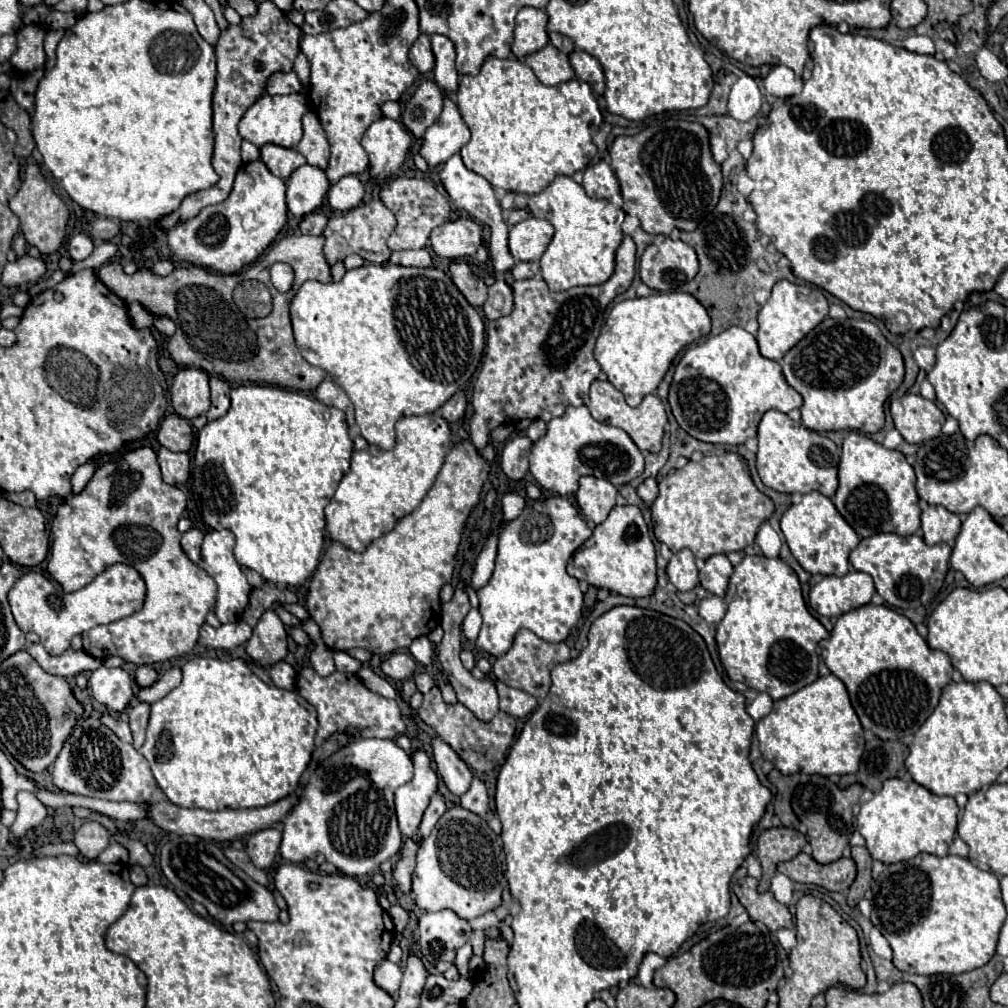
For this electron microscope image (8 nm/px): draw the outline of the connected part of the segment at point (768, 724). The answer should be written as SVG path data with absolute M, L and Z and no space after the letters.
M825 675L797 693L775 701L773 711L757 723L759 749L783 775L817 773L845 775L859 769L865 739L861 721L851 707L843 681L835 675Z

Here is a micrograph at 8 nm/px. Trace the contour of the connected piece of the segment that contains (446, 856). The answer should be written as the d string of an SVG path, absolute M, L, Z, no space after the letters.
M451 807L417 851L417 867L413 871L415 903L425 911L453 909L461 919L475 919L501 905L499 881L503 873L505 853L501 849L499 857L499 841L487 821L463 807Z

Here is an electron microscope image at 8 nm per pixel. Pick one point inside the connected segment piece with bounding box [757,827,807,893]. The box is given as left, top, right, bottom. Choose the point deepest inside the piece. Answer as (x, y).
(779, 844)

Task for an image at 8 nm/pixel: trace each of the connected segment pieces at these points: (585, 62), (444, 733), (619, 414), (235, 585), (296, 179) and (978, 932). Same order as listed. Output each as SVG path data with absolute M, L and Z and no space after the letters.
M573 51L569 55L569 61L571 61L571 67L575 71L575 77L581 79L581 81L587 81L591 85L591 91L597 97L603 95L605 75L603 75L601 63L595 57L591 57L589 53L585 53L585 51Z
M433 687L427 695L423 695L423 705L421 705L421 709L417 713L475 771L491 771L495 767L501 767L505 763L507 751L509 751L511 743L513 743L515 729L517 729L517 721L511 715L503 713L503 711L499 711L489 723L483 723L469 709L465 709L461 703L447 705L441 699L439 687Z
M595 379L591 385L589 411L597 421L603 421L603 423L623 429L643 453L661 451L661 441L665 435L665 425L667 425L667 413L665 413L665 407L657 395L647 395L639 407L629 407L619 389L615 389L609 381Z
M227 529L223 531L209 531L203 539L203 549L201 549L201 561L199 567L205 569L217 583L217 605L215 605L215 615L219 617L221 623L235 623L241 615L243 609L247 607L251 585L247 583L245 575L241 573L239 563L233 557L233 545L235 545L235 535Z
M303 165L287 181L287 209L295 217L313 213L321 205L327 189L329 181L325 177L325 171L319 167Z
M919 853L909 861L887 865L873 883L869 899L873 903L871 923L889 941L895 967L899 971L918 975L954 975L983 967L995 955L997 937L1007 917L997 875L983 871L969 859L957 855L937 857L931 853Z

